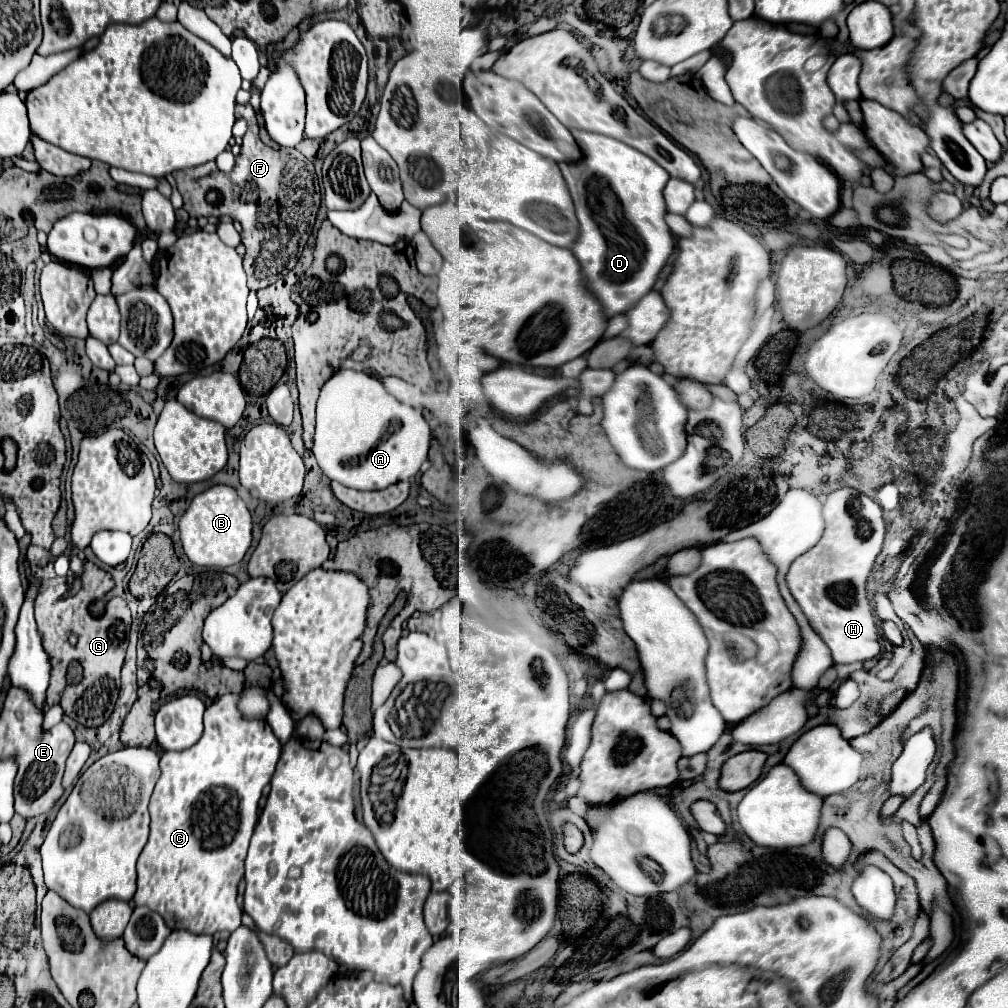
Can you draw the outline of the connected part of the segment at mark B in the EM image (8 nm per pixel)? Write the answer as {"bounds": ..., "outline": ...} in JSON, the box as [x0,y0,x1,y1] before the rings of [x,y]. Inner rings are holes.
{"bounds":[180,484,252,568],"outline":[[[216,484],[192,498],[188,510],[180,518],[180,542],[192,564],[220,568],[238,564],[252,542],[252,516],[232,486]]]}

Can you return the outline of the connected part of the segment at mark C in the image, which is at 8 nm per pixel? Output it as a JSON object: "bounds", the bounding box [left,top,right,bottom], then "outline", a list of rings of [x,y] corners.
{"bounds":[134,694,282,934],"outline":[[[226,694],[226,696],[218,698],[204,712],[204,734],[202,734],[202,738],[194,746],[190,746],[188,750],[164,752],[162,760],[160,760],[162,774],[160,774],[160,778],[156,782],[156,788],[154,788],[154,794],[152,794],[152,800],[150,800],[150,818],[152,818],[152,822],[150,822],[150,838],[148,838],[148,844],[142,850],[142,854],[138,858],[138,866],[136,866],[136,870],[138,870],[138,890],[136,890],[134,902],[136,902],[136,906],[146,906],[146,908],[162,914],[164,922],[172,930],[178,928],[178,930],[188,930],[192,934],[214,934],[214,932],[220,932],[220,930],[234,932],[240,926],[242,908],[236,904],[238,882],[244,876],[244,858],[246,858],[246,852],[248,852],[250,836],[252,836],[254,826],[258,822],[258,802],[260,802],[264,786],[270,782],[270,776],[272,776],[272,772],[276,768],[282,744],[274,736],[274,732],[272,732],[272,728],[268,726],[266,720],[244,720],[240,716],[240,712],[236,710],[236,700],[238,700],[238,694]]]}

